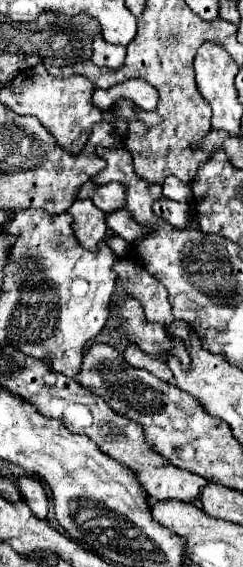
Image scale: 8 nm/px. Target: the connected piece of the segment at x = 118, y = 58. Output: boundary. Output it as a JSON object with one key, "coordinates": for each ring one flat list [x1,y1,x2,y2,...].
{"coordinates":[[96,35,92,41,92,61,98,67,108,67,108,69,120,69,126,57,126,47,122,45,112,45,102,39,102,35]]}

